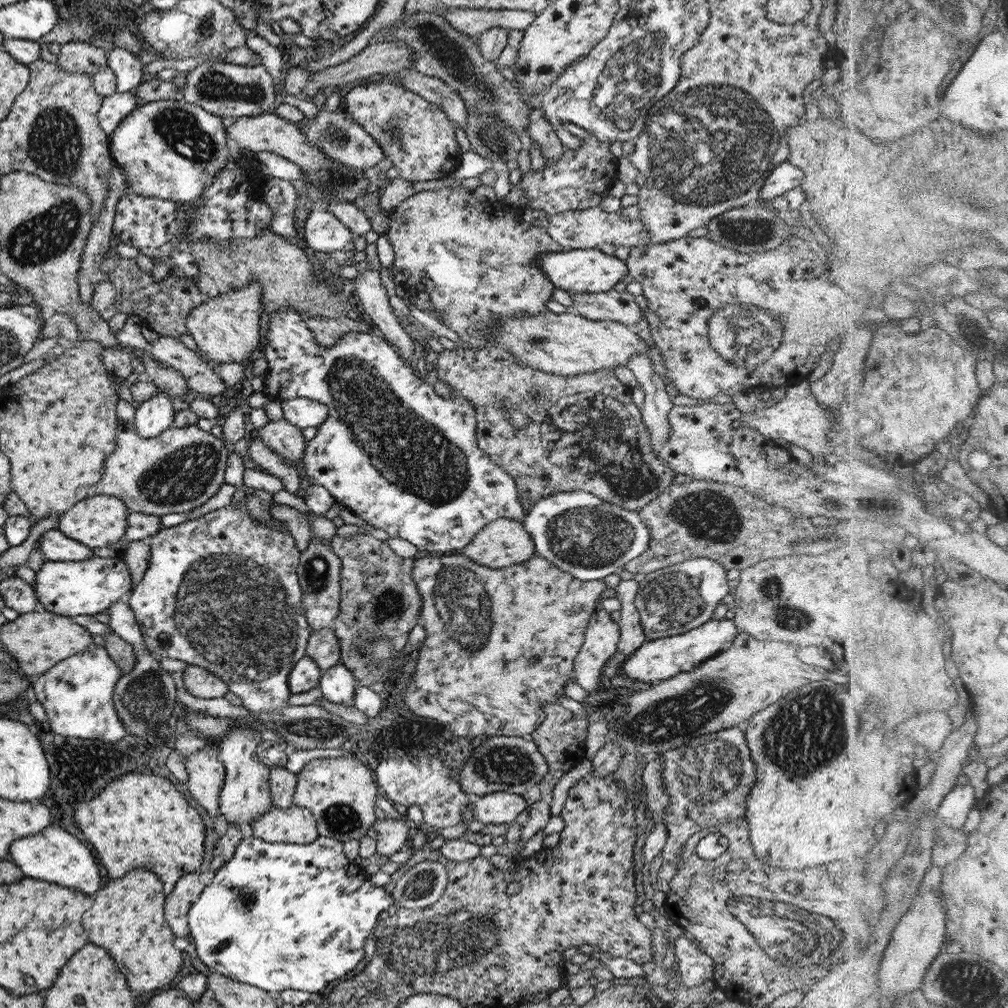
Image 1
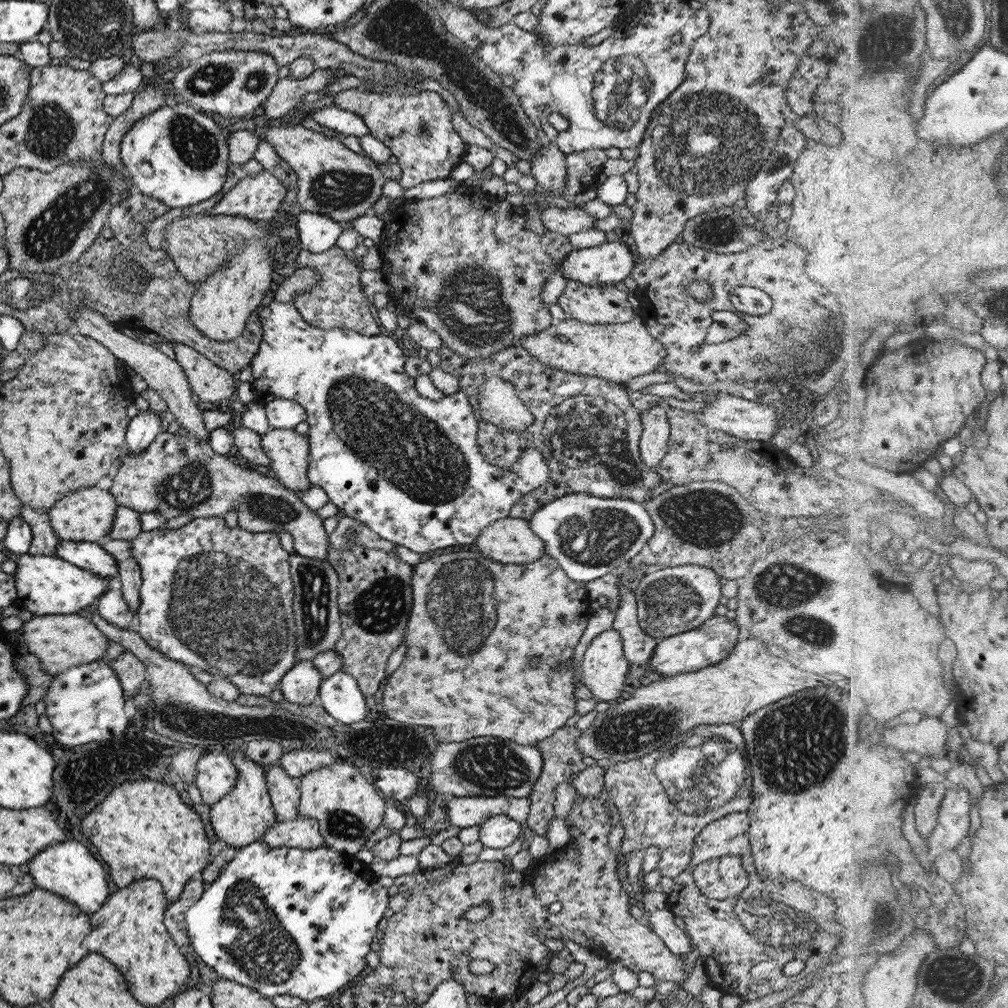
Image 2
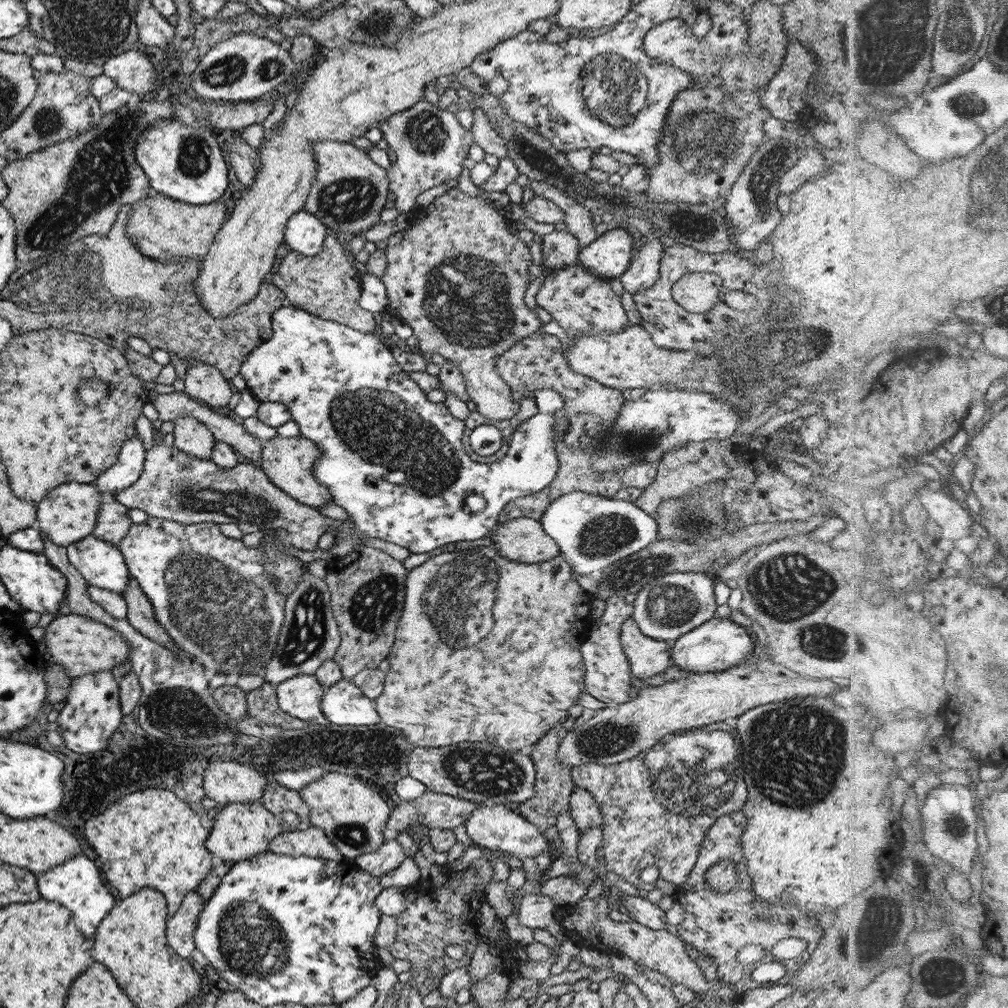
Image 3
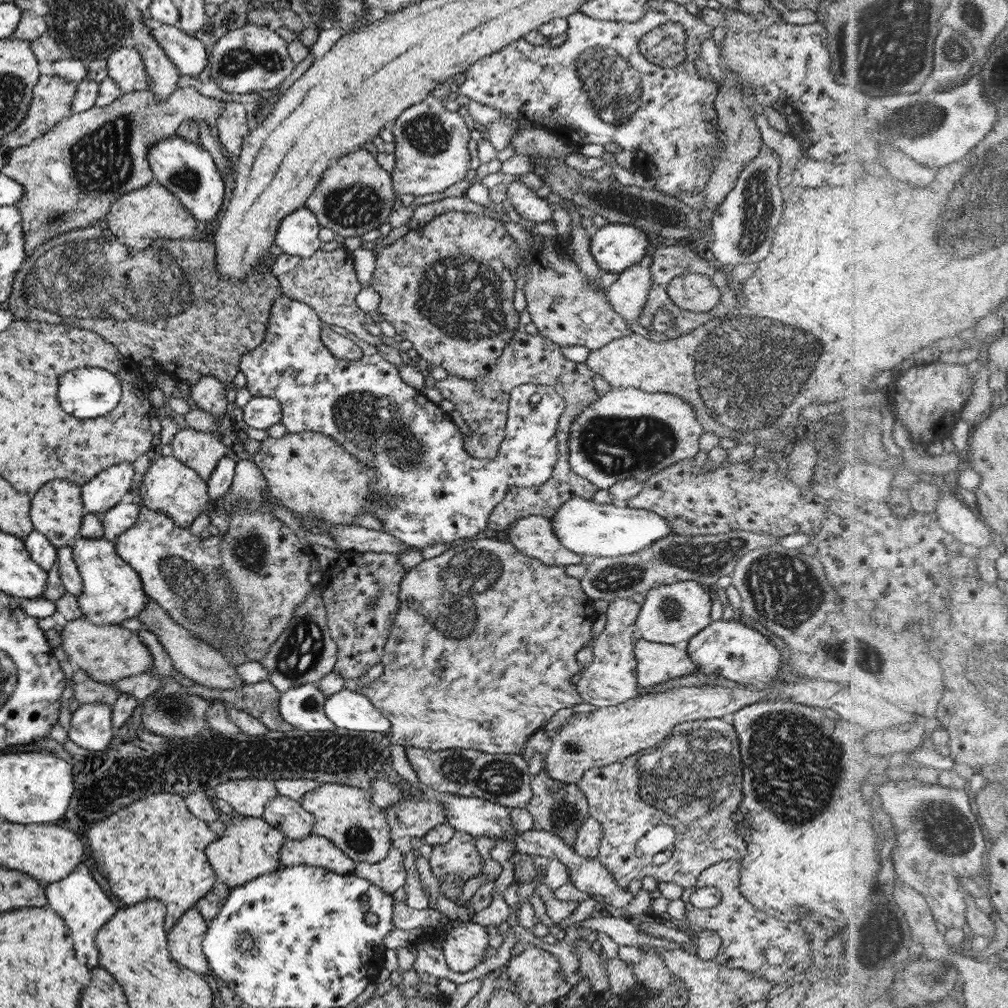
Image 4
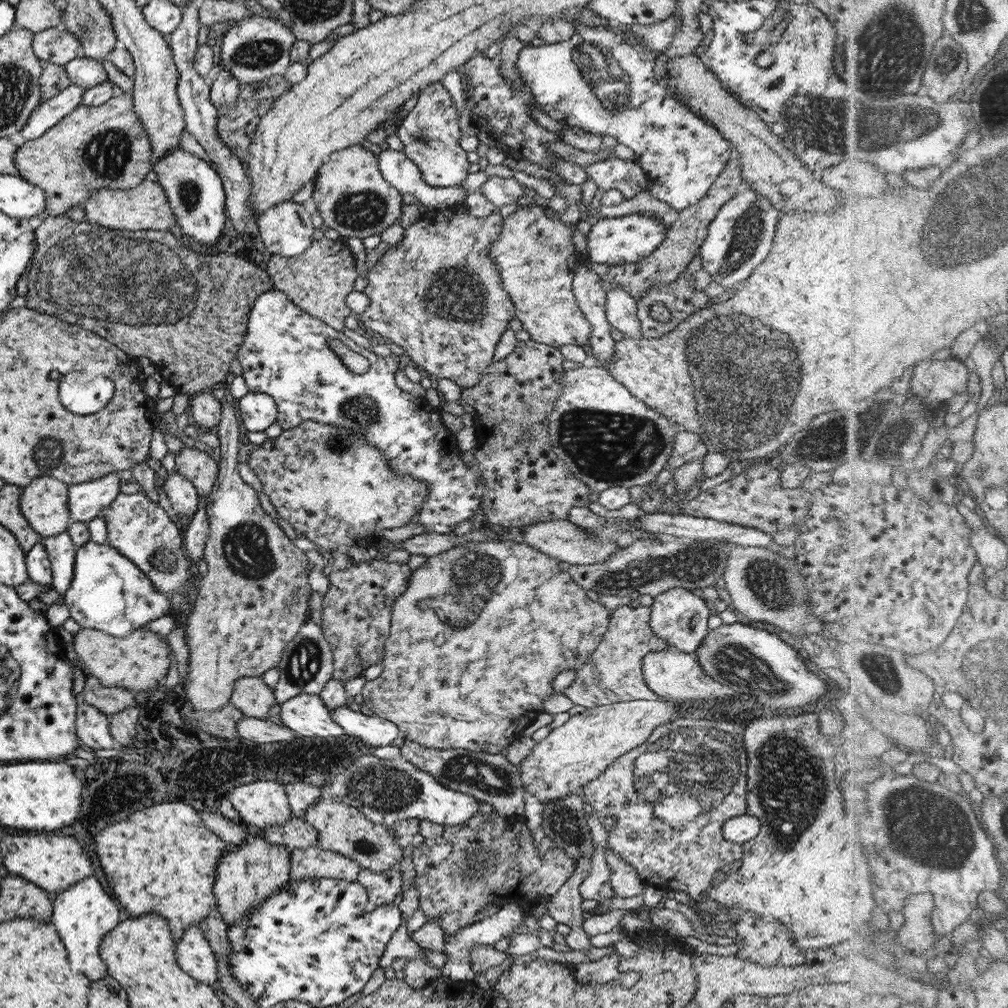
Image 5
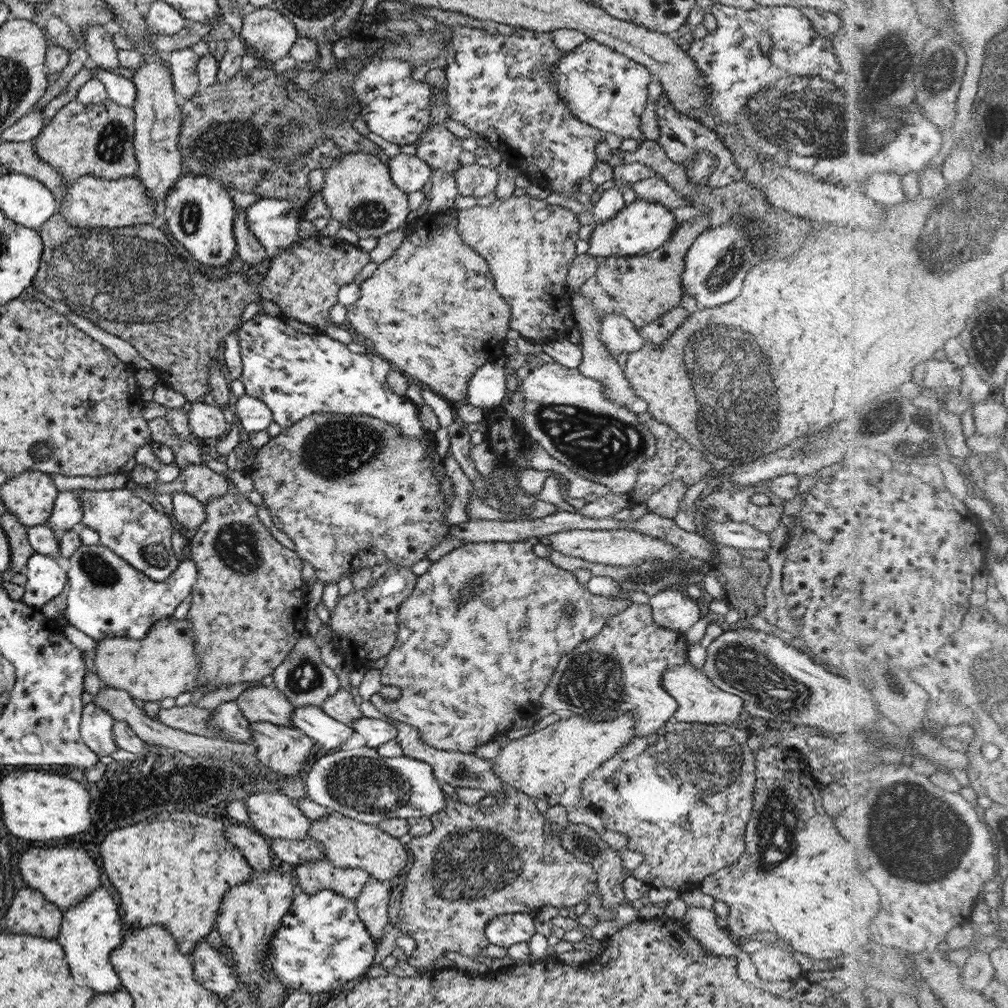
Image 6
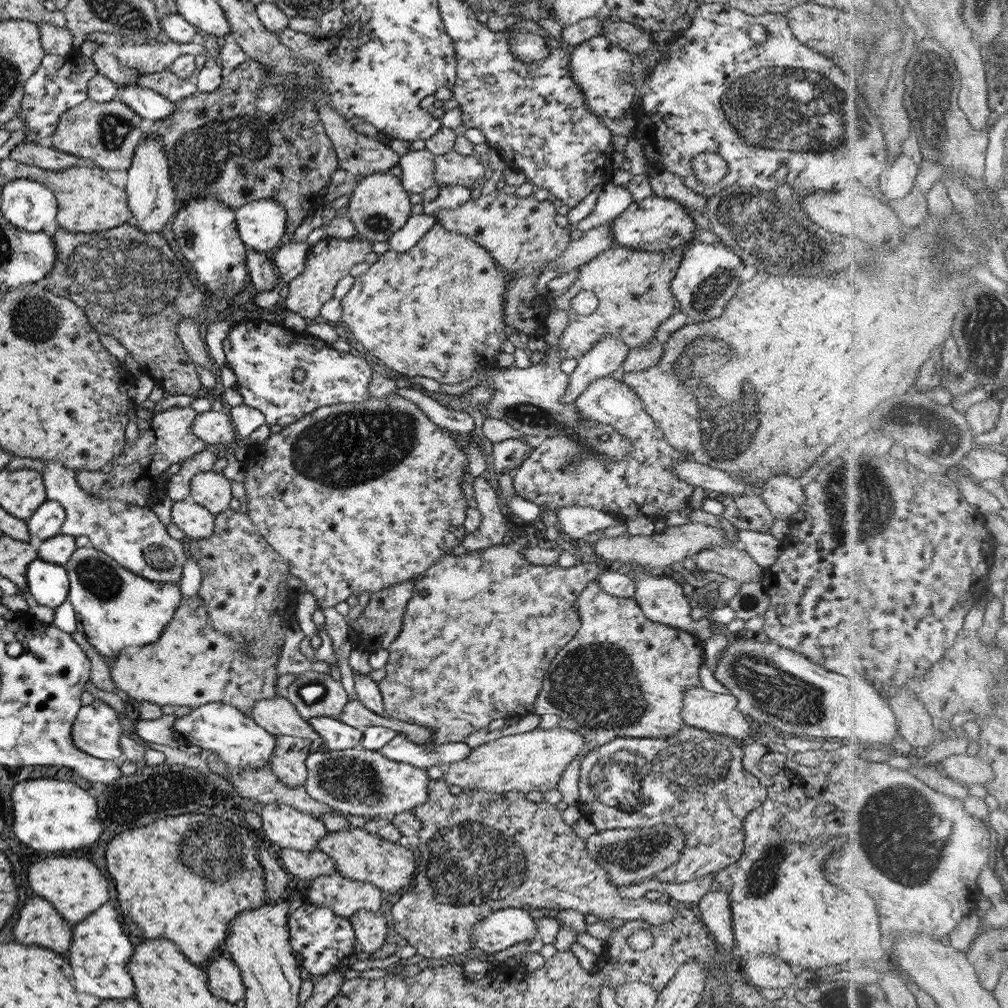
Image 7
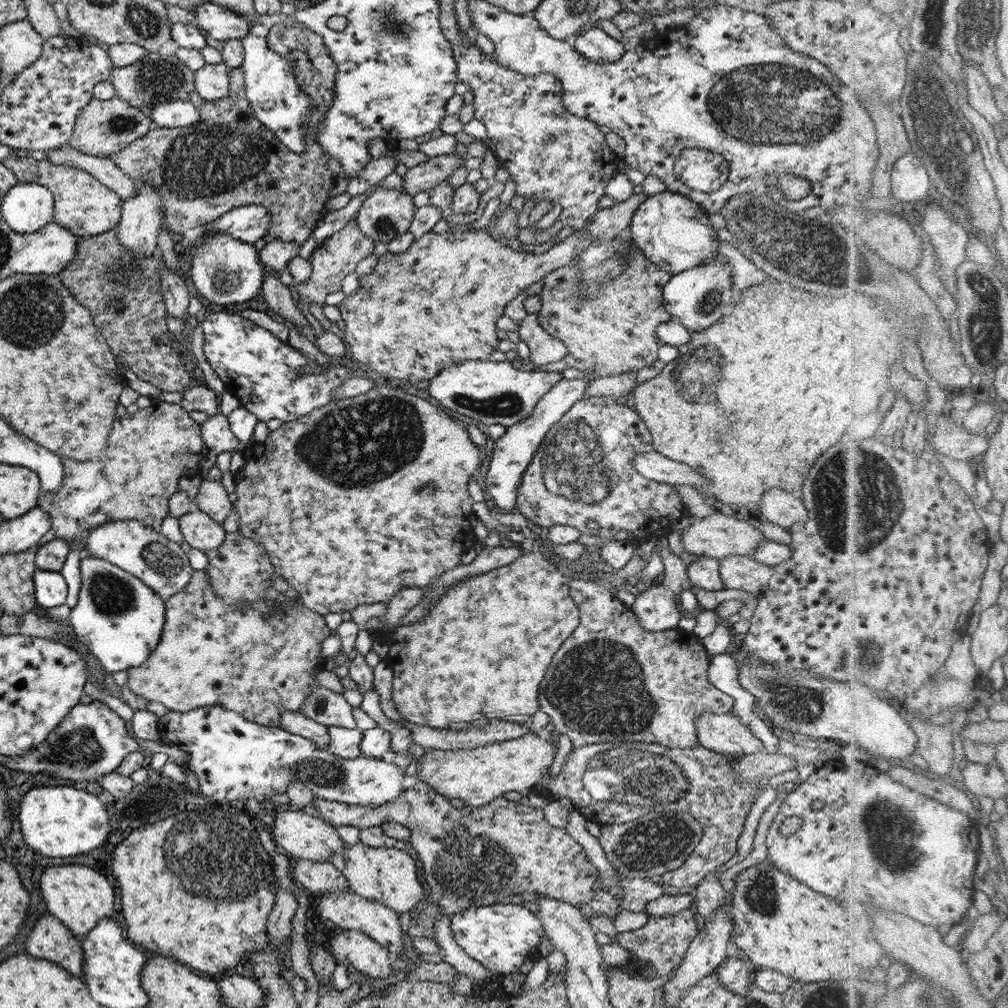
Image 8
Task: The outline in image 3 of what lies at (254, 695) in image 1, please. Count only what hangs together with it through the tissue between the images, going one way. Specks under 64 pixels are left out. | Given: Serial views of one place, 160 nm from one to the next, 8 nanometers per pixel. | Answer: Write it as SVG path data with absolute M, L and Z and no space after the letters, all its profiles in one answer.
M148 517L141 524L132 524L127 534L120 540L121 544L118 551L123 557L126 569L130 578L134 578L151 603L153 616L161 628L165 629L167 636L174 642L181 653L185 653L191 660L199 662L206 669L213 670L223 675L229 675L235 672L238 675L251 675L261 673L265 661L269 661L271 652L275 649L276 640L283 624L284 617L284 602L286 599L281 593L276 591L272 583L272 576L264 569L262 565L262 544L258 543L255 548L247 547L241 539L231 539L224 536L215 523L200 522L197 524L181 524L170 520L163 520L155 517Z

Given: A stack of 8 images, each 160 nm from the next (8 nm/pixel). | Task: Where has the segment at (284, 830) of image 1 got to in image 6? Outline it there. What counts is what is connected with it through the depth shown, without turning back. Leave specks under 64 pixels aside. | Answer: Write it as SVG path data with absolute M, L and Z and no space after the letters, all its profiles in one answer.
M321 857L316 861L303 861L294 868L296 874L296 890L311 894L319 889L329 889L339 896L355 900L359 891L362 890L365 882L370 877L366 870L352 869L352 868L339 868L333 866L326 857Z

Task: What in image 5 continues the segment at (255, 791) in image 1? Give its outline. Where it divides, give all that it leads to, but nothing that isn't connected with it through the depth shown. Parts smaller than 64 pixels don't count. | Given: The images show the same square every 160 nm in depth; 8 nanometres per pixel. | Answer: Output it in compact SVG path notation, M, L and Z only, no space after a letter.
M248 834L244 843L229 846L228 851L218 858L215 880L212 884L212 893L216 898L214 910L219 912L227 926L234 925L243 915L250 913L264 898L270 897L289 882L290 864L288 853L289 849L284 846L274 845L265 839Z

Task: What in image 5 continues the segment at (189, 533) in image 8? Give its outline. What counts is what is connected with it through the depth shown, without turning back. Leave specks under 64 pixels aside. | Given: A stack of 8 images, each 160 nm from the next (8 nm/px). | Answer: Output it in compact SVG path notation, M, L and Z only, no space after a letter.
M177 471L167 473L161 484L171 508L177 515L191 518L196 511L198 497L195 487Z

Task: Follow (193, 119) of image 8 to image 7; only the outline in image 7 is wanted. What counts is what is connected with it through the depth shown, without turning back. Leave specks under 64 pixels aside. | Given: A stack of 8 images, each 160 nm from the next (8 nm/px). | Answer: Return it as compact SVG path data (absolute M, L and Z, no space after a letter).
M123 85L119 90L119 98L137 116L149 118L149 120L161 120L174 111L173 102L154 90L144 89L137 85Z

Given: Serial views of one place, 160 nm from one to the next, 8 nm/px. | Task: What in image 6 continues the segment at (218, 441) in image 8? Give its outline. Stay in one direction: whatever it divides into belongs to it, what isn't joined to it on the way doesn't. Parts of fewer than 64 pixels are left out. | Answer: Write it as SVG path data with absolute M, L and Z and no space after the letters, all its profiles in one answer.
M189 402L186 415L190 432L199 440L223 437L229 430L221 410L215 404Z

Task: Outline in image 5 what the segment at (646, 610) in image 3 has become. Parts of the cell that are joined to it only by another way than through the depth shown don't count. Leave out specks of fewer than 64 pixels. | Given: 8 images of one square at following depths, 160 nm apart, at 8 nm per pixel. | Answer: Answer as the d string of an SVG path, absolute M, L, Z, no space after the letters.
M677 587L654 596L649 610L648 625L650 631L657 638L665 641L673 650L685 654L694 654L695 650L698 649L703 637L709 631L707 621L713 613L710 603L700 596L697 591L692 592Z

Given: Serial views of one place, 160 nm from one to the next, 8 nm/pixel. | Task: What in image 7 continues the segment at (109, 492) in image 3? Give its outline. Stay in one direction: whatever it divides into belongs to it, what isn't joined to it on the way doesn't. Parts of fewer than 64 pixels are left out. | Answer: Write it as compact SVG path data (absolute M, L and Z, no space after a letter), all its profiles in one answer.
M46 499L37 510L25 520L30 538L35 542L55 536L65 518L64 508L55 501Z

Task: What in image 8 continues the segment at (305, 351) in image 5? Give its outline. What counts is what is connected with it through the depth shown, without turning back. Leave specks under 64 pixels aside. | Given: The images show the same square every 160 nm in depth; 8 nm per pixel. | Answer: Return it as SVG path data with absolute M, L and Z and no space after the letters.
M213 311L204 317L199 317L201 332L203 334L203 354L213 369L213 372L224 383L224 390L232 394L241 407L246 408L259 422L267 422L271 418L277 418L281 422L289 422L296 418L305 416L317 408L325 406L334 399L338 386L349 377L349 368L343 365L339 357L330 356L328 367L324 371L312 375L297 375L299 367L303 367L310 358L300 350L293 348L289 343L281 342L275 338L267 329L255 325L253 322L239 317L235 313L225 311Z

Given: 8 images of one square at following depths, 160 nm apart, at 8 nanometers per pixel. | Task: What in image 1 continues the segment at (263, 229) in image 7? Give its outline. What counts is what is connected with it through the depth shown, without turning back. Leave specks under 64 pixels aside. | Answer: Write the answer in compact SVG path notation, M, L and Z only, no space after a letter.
M314 207L303 225L303 240L314 252L345 250L353 235L350 230L321 207Z

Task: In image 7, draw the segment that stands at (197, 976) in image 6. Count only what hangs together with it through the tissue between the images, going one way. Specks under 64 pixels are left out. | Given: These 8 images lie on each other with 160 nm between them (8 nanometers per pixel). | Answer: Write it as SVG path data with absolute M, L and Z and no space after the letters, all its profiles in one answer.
M224 954L216 955L205 962L207 990L221 1000L234 1004L244 998L239 969Z

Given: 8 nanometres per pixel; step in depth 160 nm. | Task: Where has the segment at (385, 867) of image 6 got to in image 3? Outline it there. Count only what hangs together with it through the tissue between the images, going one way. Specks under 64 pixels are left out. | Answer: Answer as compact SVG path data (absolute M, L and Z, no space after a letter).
M326 772L308 783L298 794L308 806L310 826L319 827L337 852L355 860L359 855L373 852L381 846L384 841L382 828L391 811L386 796L375 793L361 784L358 778L342 772Z

